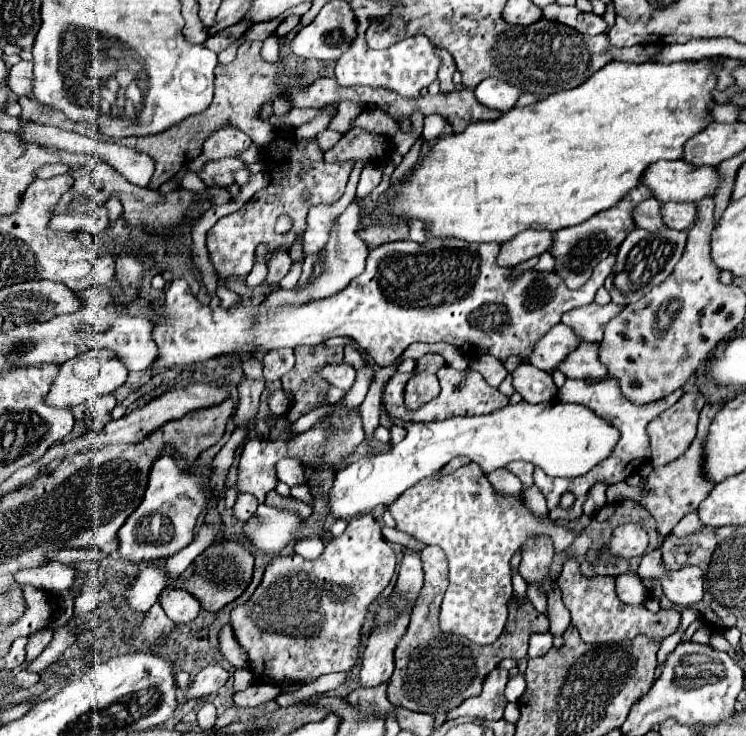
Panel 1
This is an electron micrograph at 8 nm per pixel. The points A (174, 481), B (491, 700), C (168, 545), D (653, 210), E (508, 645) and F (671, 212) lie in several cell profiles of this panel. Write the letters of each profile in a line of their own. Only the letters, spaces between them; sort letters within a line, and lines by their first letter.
A C
B
D
E
F

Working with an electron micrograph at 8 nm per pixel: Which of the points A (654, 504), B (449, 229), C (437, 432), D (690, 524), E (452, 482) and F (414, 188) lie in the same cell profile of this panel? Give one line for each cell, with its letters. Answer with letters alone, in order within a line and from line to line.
A
B F
C
D
E

